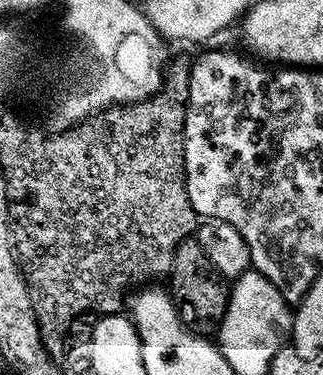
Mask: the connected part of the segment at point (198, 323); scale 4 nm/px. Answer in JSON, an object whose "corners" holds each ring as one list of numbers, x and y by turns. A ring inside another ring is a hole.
{"corners":[[188,238,179,243,173,254,169,273,170,280,169,295,184,328,204,338,218,333,219,323,226,314,229,284,225,277,215,269,213,262,205,258,205,250,201,250,198,239]]}

